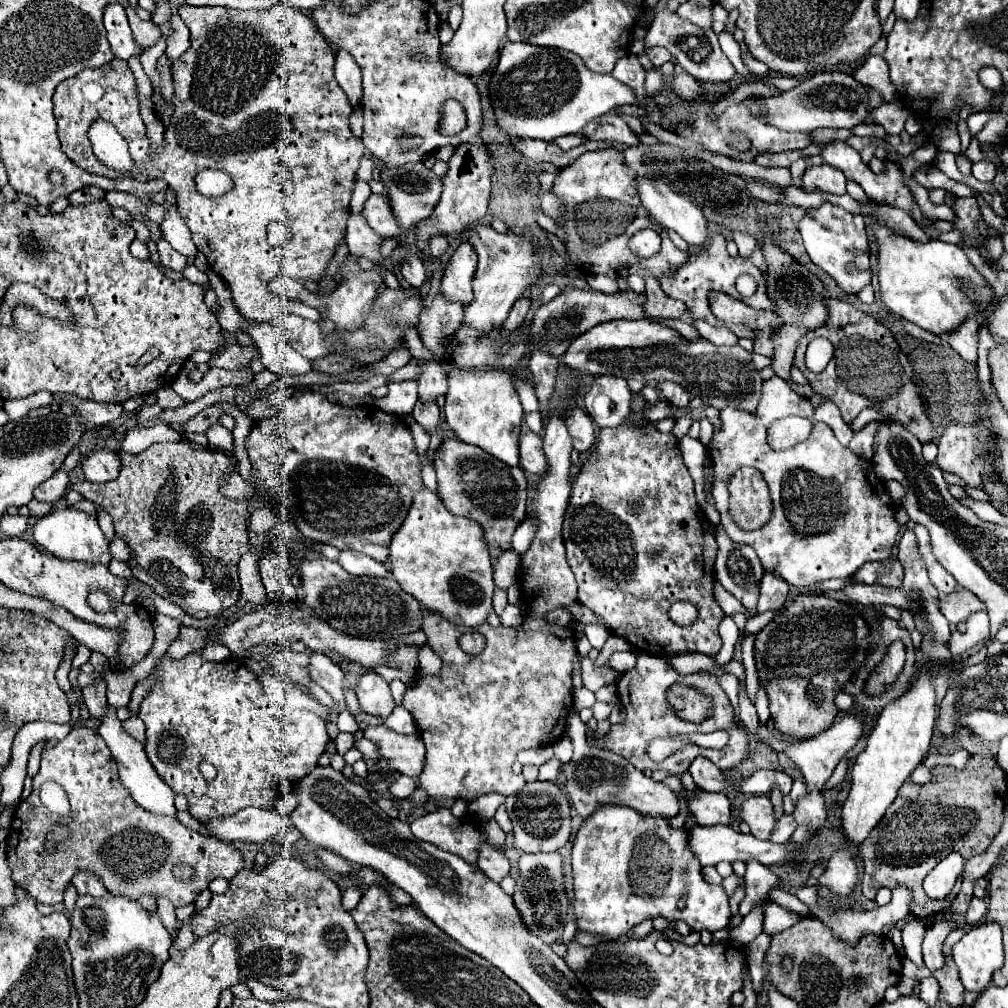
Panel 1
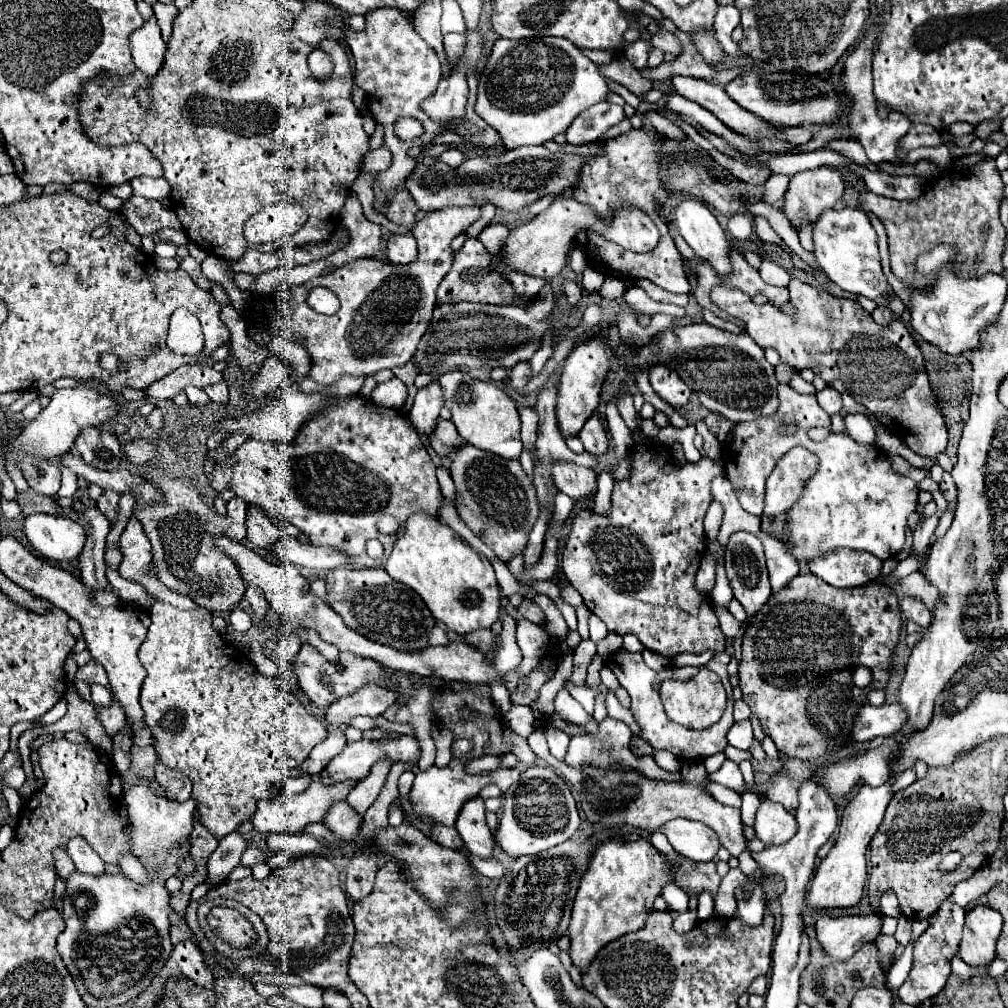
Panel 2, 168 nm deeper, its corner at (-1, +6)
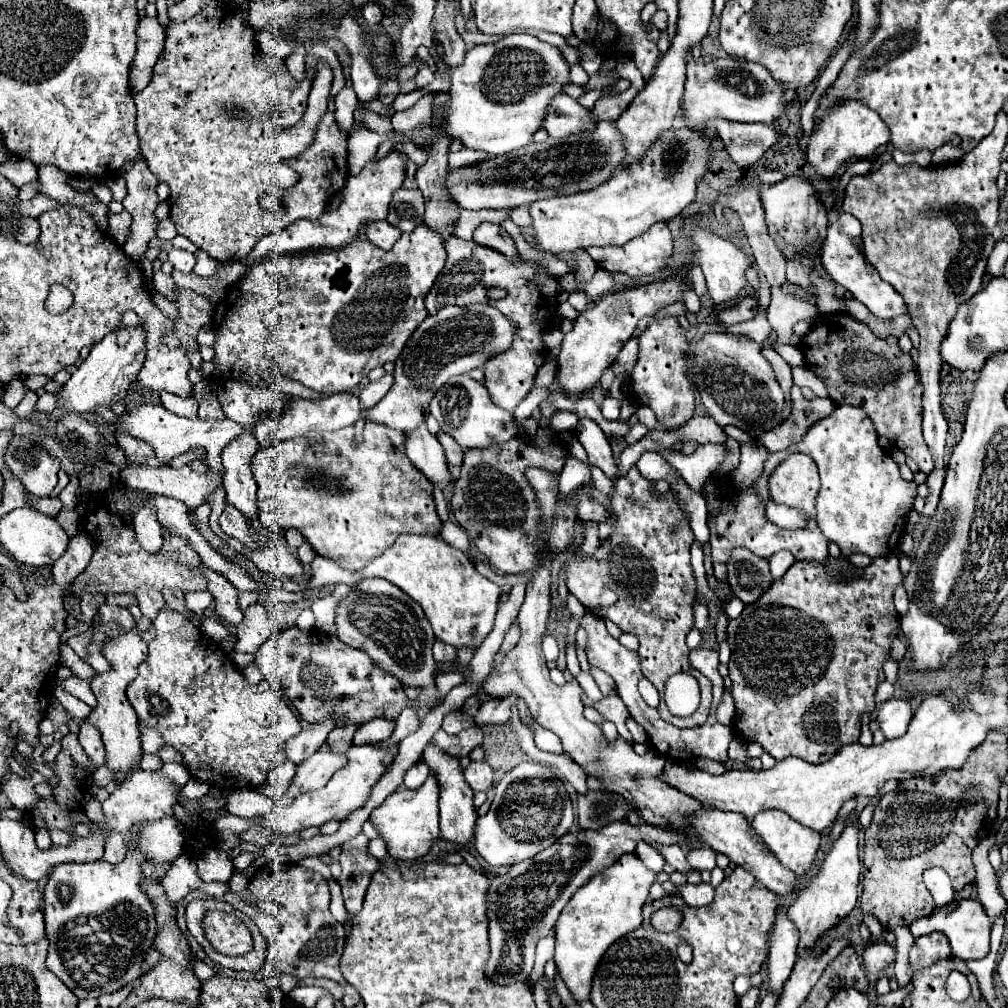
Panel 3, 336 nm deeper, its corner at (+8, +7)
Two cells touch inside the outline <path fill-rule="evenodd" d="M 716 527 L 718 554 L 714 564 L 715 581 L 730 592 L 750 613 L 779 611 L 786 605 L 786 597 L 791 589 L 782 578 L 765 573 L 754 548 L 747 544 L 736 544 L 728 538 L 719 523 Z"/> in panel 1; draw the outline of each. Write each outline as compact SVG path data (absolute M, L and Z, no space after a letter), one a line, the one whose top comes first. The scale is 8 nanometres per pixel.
M720 523L715 527L719 547L714 564L715 581L756 615L760 581L765 574L758 555L747 544L730 540Z
M769 573L763 574L757 601L757 613L779 611L786 605L786 597L791 589L782 578Z

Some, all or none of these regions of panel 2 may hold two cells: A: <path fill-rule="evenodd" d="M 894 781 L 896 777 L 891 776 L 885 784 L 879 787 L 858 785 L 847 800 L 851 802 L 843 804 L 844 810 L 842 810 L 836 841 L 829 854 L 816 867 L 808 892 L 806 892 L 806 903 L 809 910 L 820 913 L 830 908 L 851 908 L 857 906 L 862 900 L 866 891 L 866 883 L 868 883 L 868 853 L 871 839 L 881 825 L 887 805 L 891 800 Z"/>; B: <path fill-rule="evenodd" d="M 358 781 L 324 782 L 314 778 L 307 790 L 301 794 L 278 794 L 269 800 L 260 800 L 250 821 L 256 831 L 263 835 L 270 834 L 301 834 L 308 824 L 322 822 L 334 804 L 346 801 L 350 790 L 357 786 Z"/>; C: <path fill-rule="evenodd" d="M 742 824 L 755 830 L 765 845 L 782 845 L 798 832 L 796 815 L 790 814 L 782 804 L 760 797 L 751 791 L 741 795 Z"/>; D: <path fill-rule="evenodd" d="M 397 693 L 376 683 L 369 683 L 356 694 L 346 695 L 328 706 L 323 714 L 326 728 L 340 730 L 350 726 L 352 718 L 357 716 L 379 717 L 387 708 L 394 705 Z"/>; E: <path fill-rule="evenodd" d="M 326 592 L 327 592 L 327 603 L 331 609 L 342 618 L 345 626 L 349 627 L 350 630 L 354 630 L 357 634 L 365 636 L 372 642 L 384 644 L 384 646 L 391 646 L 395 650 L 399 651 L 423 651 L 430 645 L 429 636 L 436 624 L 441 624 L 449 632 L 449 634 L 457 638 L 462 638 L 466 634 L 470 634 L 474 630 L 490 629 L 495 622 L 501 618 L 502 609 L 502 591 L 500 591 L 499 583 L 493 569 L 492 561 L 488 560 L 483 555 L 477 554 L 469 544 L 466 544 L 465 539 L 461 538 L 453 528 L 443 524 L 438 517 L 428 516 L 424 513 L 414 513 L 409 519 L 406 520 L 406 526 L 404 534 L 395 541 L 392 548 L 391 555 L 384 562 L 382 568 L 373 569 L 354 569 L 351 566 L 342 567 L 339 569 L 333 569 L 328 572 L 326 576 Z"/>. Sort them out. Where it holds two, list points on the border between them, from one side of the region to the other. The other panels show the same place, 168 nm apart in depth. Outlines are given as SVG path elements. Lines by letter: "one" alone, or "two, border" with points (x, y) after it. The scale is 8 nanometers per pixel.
A: one
B: one
C: two, border (761, 801), (755, 813), (754, 828)
D: one
E: two, border (381, 568), (394, 579), (408, 585), (421, 598), (437, 623)

